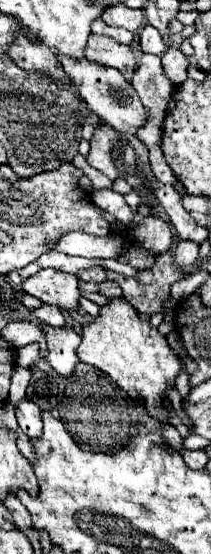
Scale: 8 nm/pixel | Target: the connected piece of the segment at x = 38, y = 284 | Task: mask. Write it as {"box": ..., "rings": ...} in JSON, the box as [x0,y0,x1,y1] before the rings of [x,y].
{"box":[22,270,78,310],"rings":[[[42,270],[26,282],[22,282],[22,292],[36,296],[44,304],[58,306],[60,310],[78,310],[78,278],[74,274],[58,270]]]}

